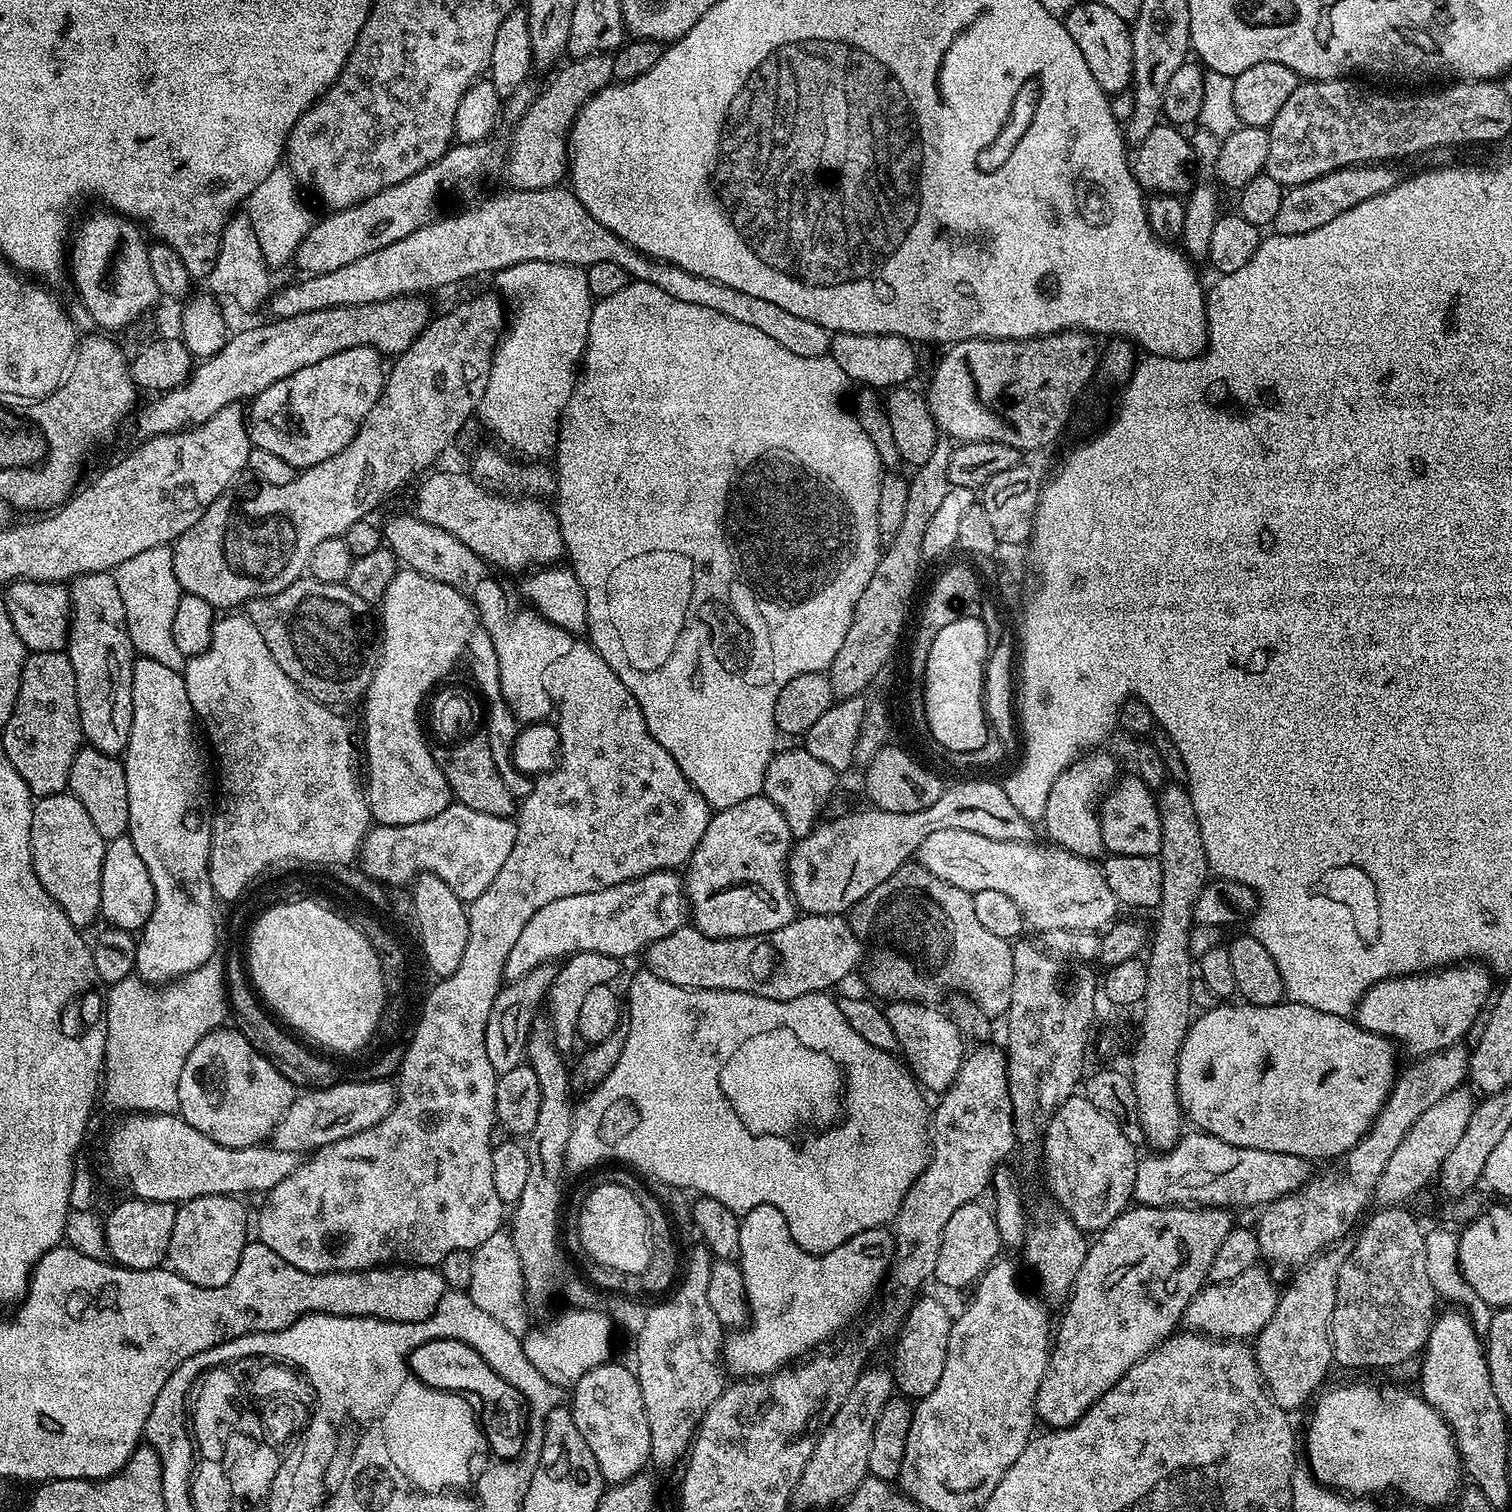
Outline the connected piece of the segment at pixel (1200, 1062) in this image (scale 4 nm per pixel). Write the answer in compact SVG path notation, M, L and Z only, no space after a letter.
M1220 1002L1217 1008L1212 1008L1209 1012L1204 1012L1195 1017L1192 1023L1188 1026L1188 1033L1180 1047L1178 1054L1178 1062L1176 1063L1176 1089L1178 1090L1178 1098L1180 1099L1180 1106L1185 1117L1188 1116L1193 1120L1195 1127L1202 1132L1208 1132L1214 1138L1222 1138L1222 1142L1230 1142L1230 1146L1242 1146L1243 1148L1253 1148L1254 1150L1270 1150L1271 1152L1281 1152L1282 1154L1294 1154L1302 1157L1303 1160L1315 1162L1315 1160L1332 1160L1343 1158L1347 1156L1355 1144L1363 1138L1366 1133L1372 1129L1372 1124L1376 1120L1376 1115L1382 1110L1382 1106L1386 1102L1386 1098L1392 1093L1392 1085L1396 1082L1398 1075L1398 1067L1396 1068L1396 1052L1398 1048L1393 1041L1389 1040L1387 1036L1380 1036L1377 1032L1368 1032L1361 1024L1357 1024L1355 1019L1347 1016L1339 1016L1338 1014L1326 1014L1322 1010L1314 1010L1314 1006L1306 1006L1305 1004L1293 1004L1291 1002L1281 1002L1274 1006L1258 1006L1257 1004L1249 1004L1247 1002L1239 1002L1240 1004L1232 1005L1232 1002Z

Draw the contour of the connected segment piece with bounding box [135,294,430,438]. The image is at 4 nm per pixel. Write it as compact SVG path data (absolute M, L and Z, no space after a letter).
M420 294L399 296L373 304L314 310L294 318L273 319L272 324L260 324L257 328L233 331L218 354L193 367L185 384L149 399L152 401L135 413L136 428L144 438L191 428L214 418L218 410L251 401L262 390L274 386L274 382L354 346L375 348L381 354L405 352L419 338L430 319L428 304L424 300L427 299Z

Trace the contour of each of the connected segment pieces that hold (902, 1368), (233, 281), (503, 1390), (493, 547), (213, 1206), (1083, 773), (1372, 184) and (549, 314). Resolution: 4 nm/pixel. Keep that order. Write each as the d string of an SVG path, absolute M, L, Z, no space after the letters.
M928 1296L917 1299L912 1305L908 1315L904 1318L904 1325L900 1328L900 1335L894 1341L896 1347L896 1357L890 1363L890 1371L894 1381L894 1388L899 1395L907 1398L909 1401L918 1402L922 1398L926 1398L926 1394L930 1394L930 1390L934 1390L934 1386L938 1386L938 1378L942 1378L942 1366L946 1366L946 1346L950 1338L950 1330L952 1329L953 1313L948 1313L948 1308L940 1300Z
M237 211L228 219L219 246L214 270L210 270L206 278L207 291L221 301L229 300L230 303L237 304L240 308L256 308L264 299L265 303L273 291L272 280L268 277L270 269L268 263L262 258L262 249L258 246L254 226L250 226L247 211Z
M431 1340L413 1350L408 1364L415 1366L416 1371L430 1386L436 1389L446 1389L448 1392L473 1389L481 1395L485 1407L482 1422L492 1454L500 1459L517 1459L526 1448L526 1433L528 1418L522 1408L523 1393L510 1386L480 1354L469 1344L457 1340Z
M429 471L423 477L425 480L416 492L414 512L421 520L454 534L458 542L466 542L466 546L470 546L470 550L474 550L474 554L481 556L493 569L505 568L508 572L523 573L565 559L560 523L549 505L547 508L542 501L536 500L540 498L528 494L509 498L481 484L467 471L436 471Z
M203 1196L183 1201L174 1218L174 1234L170 1234L167 1267L177 1272L194 1286L213 1288L226 1286L238 1270L246 1238L246 1212L244 1204L234 1196Z
M1092 750L1073 760L1069 768L1058 774L1054 786L1050 786L1050 798L1044 807L1046 825L1048 824L1047 839L1051 843L1076 856L1097 858L1096 856L1105 855L1097 805L1112 787L1112 771L1117 771L1117 768L1118 761L1111 751Z
M1382 162L1355 168L1339 168L1322 178L1314 178L1310 182L1287 189L1284 193L1284 209L1276 215L1271 227L1282 236L1318 230L1326 226L1326 222L1334 222L1338 214L1346 214L1346 210L1358 206L1358 202L1366 202L1370 198L1378 198L1378 194L1386 194L1386 190L1400 183L1401 179L1402 173L1396 166L1387 166Z
M522 262L495 273L494 280L501 293L509 292L516 296L516 312L520 317L507 325L506 335L492 353L490 378L480 399L478 416L484 419L485 426L502 443L513 448L513 453L521 452L524 458L548 458L555 453L560 419L572 387L576 385L578 369L584 359L584 347L588 345L590 314L594 303L592 291L588 288L588 273L574 264Z

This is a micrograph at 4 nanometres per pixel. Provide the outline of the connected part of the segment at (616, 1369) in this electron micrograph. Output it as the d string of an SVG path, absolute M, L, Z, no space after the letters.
M615 1362L599 1364L594 1370L582 1374L571 1392L574 1423L582 1437L586 1438L604 1481L615 1486L641 1475L652 1451L650 1422L646 1418L646 1406L642 1402L642 1390L635 1371Z

